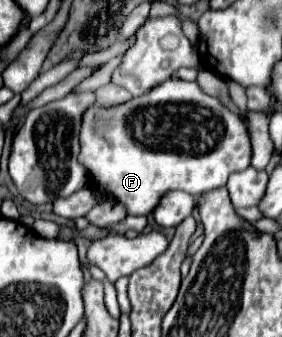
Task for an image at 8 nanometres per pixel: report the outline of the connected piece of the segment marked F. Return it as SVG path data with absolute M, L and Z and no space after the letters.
M170 76L170 80L164 80L144 96L132 98L124 104L110 108L92 104L82 114L78 160L94 178L96 186L104 188L116 202L124 204L132 216L152 214L152 208L156 208L160 196L168 190L182 190L196 198L200 192L220 188L232 172L248 168L250 158L252 148L244 120L230 112L218 98L208 96L198 82L186 82L178 76Z

